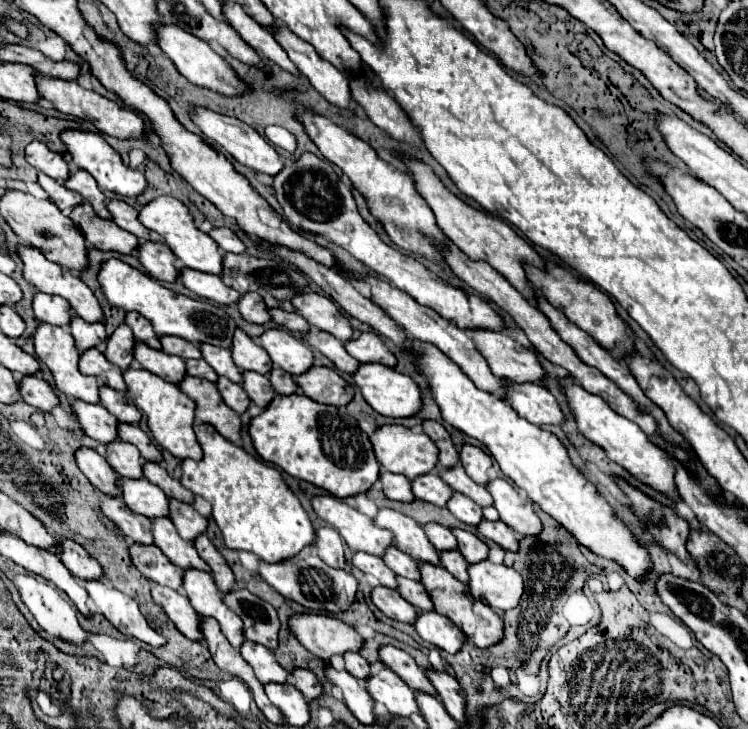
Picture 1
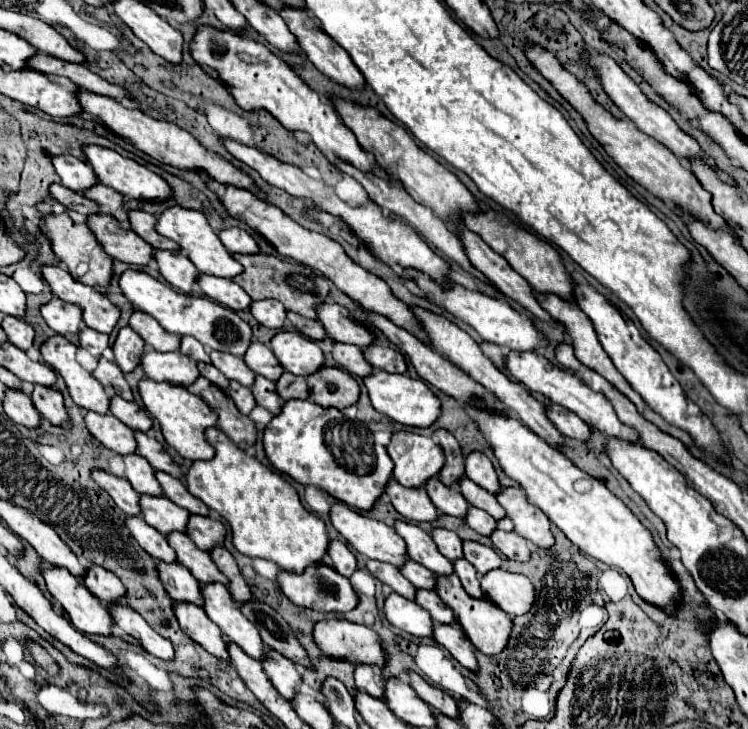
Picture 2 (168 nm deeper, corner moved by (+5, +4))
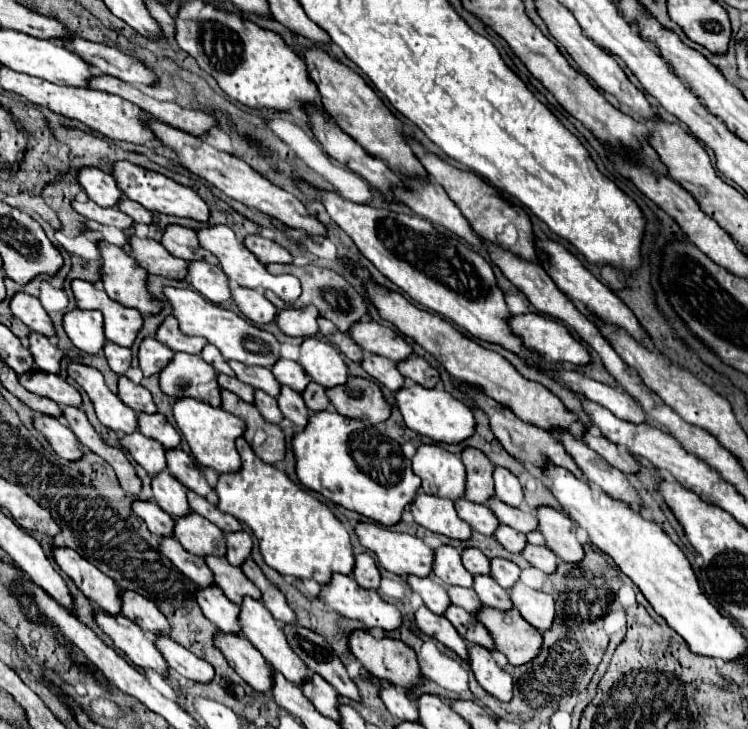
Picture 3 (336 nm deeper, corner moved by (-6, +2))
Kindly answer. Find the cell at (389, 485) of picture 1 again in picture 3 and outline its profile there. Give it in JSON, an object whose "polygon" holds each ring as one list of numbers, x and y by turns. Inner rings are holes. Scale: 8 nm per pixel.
{"polygon":[[419,490,419,494,415,496,415,502,411,504,409,510,419,526,423,526,435,534,443,534,453,540,471,538,471,526,457,516,451,500,431,498]]}

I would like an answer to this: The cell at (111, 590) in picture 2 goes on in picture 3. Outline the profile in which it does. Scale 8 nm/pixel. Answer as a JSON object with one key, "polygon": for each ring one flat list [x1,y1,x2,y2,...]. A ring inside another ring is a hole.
{"polygon":[[129,590,123,592,123,616,127,616,129,620,133,620,139,628,143,628,145,632,149,632,151,636,159,636,159,634,169,634,171,626,165,620,165,616,157,610,157,606,143,598,141,594,131,594]]}

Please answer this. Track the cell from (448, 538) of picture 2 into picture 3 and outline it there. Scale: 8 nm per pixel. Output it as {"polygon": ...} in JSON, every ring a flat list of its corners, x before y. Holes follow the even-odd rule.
{"polygon":[[465,548,461,552,463,558,463,566,471,572,471,574,491,574,491,560,477,548]]}

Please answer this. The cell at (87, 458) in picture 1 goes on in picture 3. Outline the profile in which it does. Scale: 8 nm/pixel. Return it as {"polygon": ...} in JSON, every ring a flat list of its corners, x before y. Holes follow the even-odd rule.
{"polygon":[[137,500,133,510,135,510,135,514,139,514,139,518,145,520,147,528,153,534,157,534,159,538,173,536,175,520,167,512,163,512,155,502,141,502,141,500]]}

